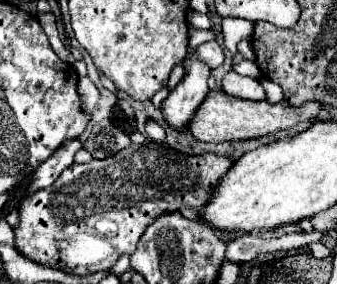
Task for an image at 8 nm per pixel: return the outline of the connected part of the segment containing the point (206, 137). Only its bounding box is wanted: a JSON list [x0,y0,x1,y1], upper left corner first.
[187,90,319,142]

